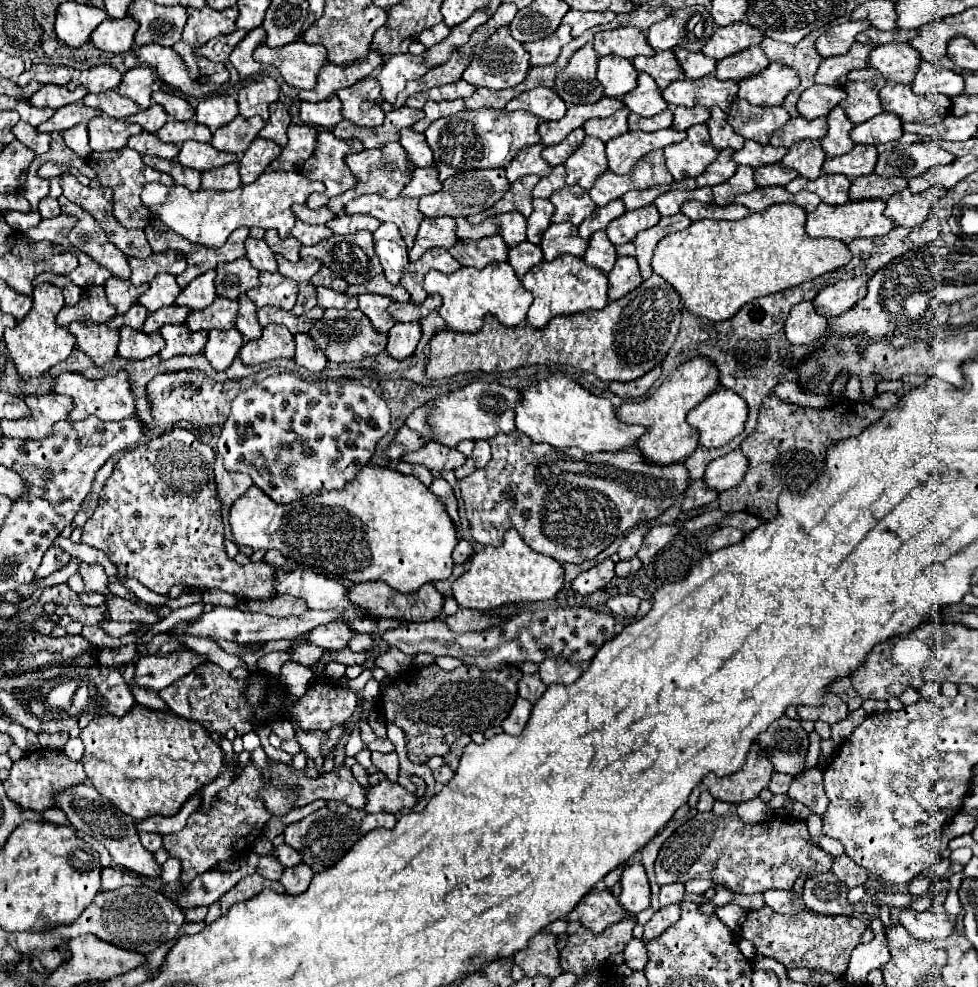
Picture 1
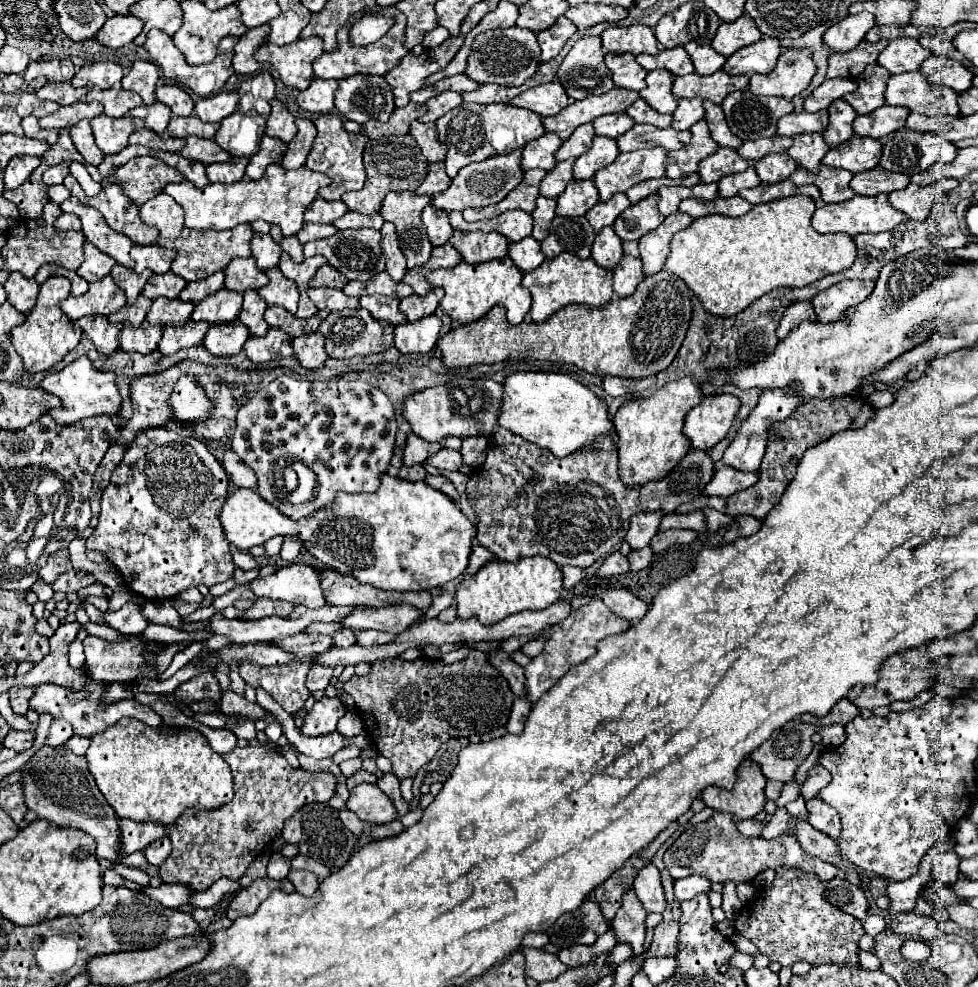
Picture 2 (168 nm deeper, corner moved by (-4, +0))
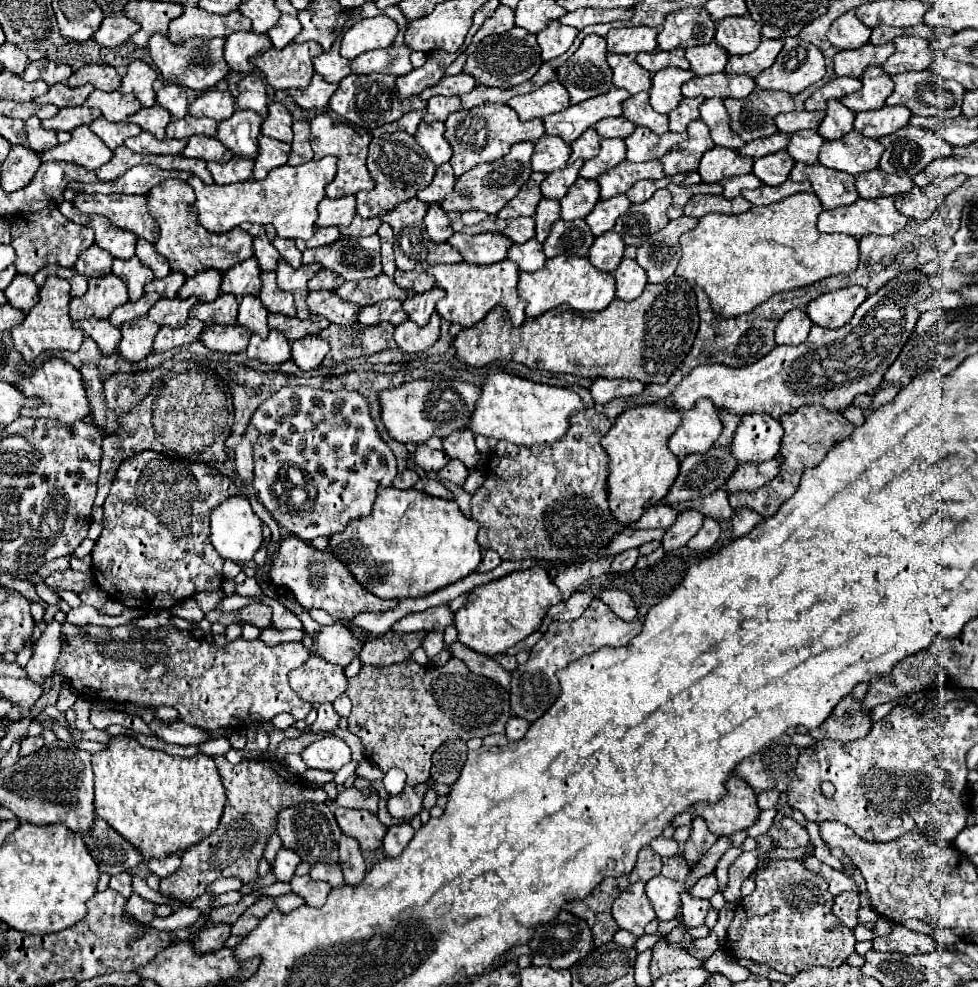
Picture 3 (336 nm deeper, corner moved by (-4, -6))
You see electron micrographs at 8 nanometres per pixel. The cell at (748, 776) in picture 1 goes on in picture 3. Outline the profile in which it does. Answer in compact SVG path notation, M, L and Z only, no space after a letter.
M731 776L725 782L727 794L723 800L711 804L711 802L697 802L693 806L693 812L707 820L709 830L715 836L731 836L739 830L747 830L759 816L757 800L753 788L737 776Z

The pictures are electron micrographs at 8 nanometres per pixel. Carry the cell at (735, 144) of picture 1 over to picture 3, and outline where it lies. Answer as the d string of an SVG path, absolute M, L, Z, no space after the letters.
M709 98L709 100L705 100L705 104L699 110L701 110L701 120L709 126L711 138L713 138L715 144L727 146L727 148L735 148L735 150L739 150L745 144L729 128L729 112L723 106L721 98Z

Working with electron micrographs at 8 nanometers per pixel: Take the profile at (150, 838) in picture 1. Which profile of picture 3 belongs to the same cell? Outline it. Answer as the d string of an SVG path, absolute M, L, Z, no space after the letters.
M167 856L163 860L149 860L147 866L153 874L157 874L159 878L165 878L165 876L171 876L181 866L181 860L179 856Z

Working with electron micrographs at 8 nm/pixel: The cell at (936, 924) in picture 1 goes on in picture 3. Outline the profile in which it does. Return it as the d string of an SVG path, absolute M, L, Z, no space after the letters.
M897 924L887 936L879 936L873 940L873 950L877 952L901 952L901 954L925 954L935 950L933 936L917 934Z

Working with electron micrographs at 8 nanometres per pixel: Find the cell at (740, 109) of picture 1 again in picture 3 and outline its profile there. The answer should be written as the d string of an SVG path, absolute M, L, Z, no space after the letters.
M755 88L743 100L727 98L725 106L731 114L733 132L737 132L745 142L771 136L777 132L773 122L775 116L795 110L793 98L789 98L787 92L765 92L761 88Z

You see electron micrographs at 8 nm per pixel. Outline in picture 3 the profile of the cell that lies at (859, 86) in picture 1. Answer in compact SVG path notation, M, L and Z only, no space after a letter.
M881 66L867 68L861 76L861 90L841 98L841 102L851 108L853 112L865 112L865 110L877 110L885 104L887 96L893 92L893 80L885 74Z

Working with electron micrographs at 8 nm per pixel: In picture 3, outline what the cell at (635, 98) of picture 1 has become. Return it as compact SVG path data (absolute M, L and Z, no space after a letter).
M665 68L653 76L653 86L651 86L651 104L657 112L669 114L675 110L683 98L681 94L681 84L693 78L695 74L691 70L681 70L681 68Z

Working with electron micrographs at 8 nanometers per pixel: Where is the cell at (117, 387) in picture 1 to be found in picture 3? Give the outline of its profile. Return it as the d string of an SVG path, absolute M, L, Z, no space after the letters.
M47 358L39 368L33 370L29 378L21 376L21 380L15 380L15 386L23 396L41 400L37 408L27 410L31 418L55 418L63 424L73 424L89 416L89 404L87 404L85 384L81 380L81 374L61 358Z

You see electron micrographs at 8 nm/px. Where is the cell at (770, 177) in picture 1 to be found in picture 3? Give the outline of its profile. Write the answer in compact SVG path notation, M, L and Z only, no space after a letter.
M781 150L777 154L769 154L769 156L757 158L755 166L753 166L753 174L763 184L777 186L777 184L783 184L789 178L789 172L791 172L793 166L795 166L793 158L785 150Z

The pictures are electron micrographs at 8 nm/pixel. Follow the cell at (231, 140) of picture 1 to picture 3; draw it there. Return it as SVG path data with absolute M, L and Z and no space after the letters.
M235 110L231 118L219 122L217 138L233 150L233 154L243 158L257 156L257 138L261 134L263 118L251 110Z

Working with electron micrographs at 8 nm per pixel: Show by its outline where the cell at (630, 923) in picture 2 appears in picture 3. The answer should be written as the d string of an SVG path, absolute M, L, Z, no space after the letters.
M645 882L631 884L615 898L613 918L619 928L625 928L635 936L643 936L645 924L655 918L655 910L645 894Z

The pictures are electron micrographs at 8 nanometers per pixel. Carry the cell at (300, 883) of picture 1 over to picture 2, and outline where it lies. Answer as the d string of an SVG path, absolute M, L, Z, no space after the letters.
M291 870L287 880L295 886L295 890L303 896L311 896L317 886L319 886L319 880L315 874L309 874L309 872L301 872L301 870Z

